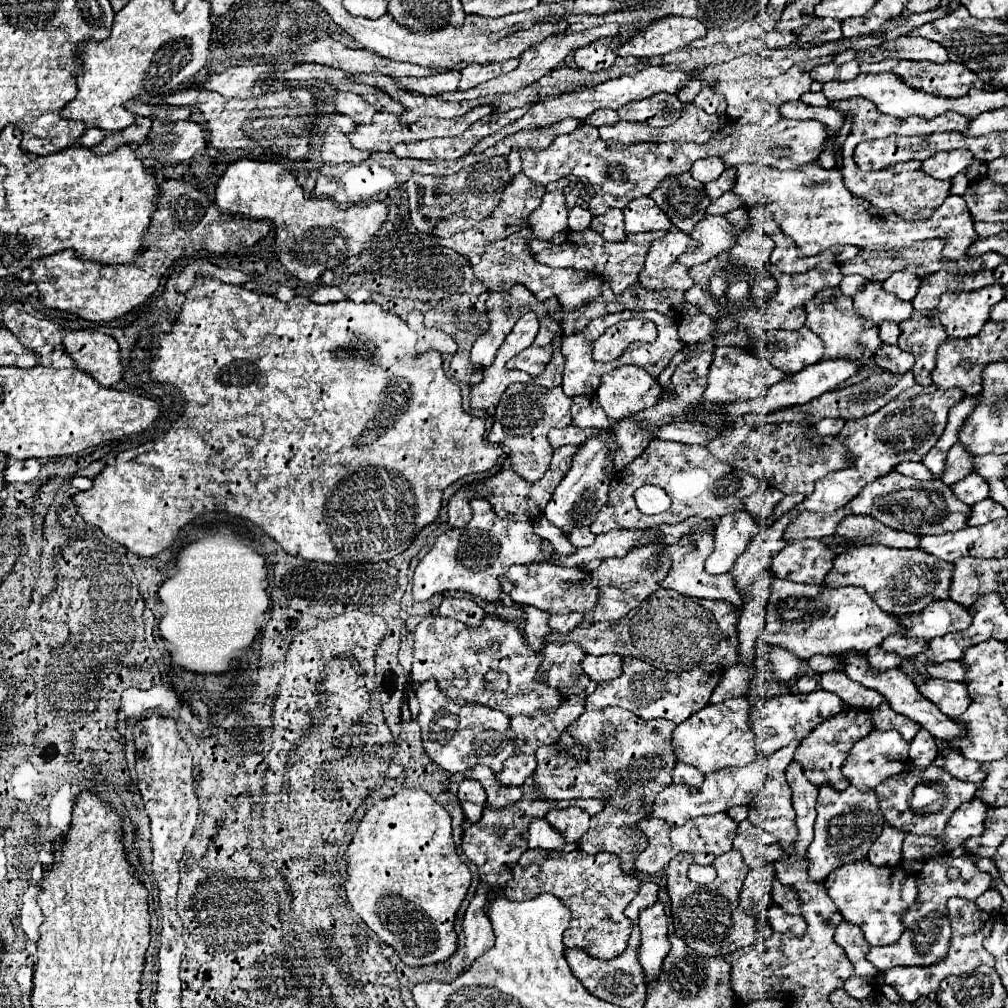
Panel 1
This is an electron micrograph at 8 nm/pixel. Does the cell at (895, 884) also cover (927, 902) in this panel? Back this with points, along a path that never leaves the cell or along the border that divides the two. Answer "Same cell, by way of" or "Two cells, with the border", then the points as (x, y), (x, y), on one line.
Two cells, with the border (902, 920), (904, 911), (907, 911), (908, 907), (911, 907), (912, 903), (915, 903), (915, 900), (918, 898), (918, 886), (915, 876)

